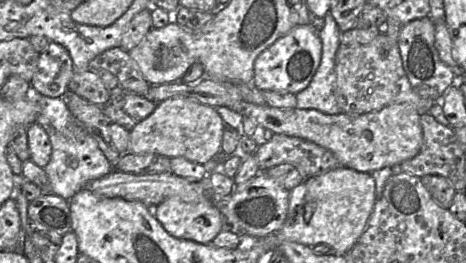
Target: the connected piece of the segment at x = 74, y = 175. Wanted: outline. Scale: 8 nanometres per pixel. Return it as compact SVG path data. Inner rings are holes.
M32 90L32 97L40 107L36 123L46 131L52 146L51 159L43 168L48 177L48 191L69 201L79 190L96 179L111 173L114 168L99 148L96 140L87 132L81 122L78 122L67 107L64 98L51 98ZM77 161L76 167L69 162Z

